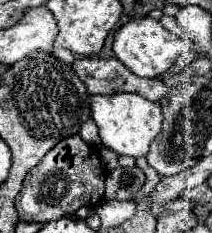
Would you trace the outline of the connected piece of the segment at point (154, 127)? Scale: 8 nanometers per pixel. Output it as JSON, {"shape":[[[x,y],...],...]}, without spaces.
{"shape":[[[115,93],[115,95],[93,95],[91,97],[91,119],[99,127],[99,137],[105,147],[119,155],[141,157],[149,153],[151,141],[159,135],[163,113],[159,103],[151,103],[135,93]]]}

